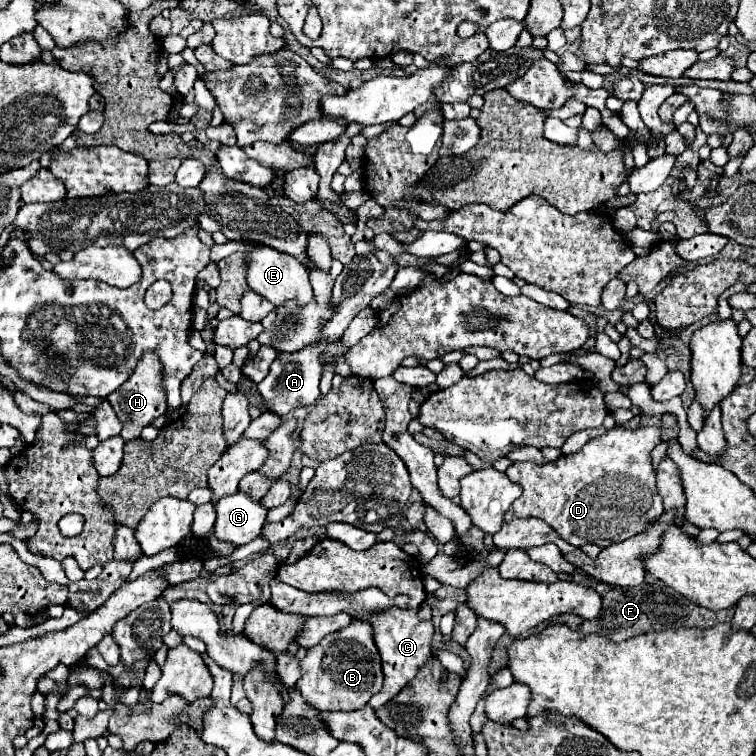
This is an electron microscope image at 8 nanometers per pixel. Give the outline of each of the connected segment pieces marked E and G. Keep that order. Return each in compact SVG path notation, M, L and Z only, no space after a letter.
M259 247L257 251L247 253L247 261L249 261L249 271L247 271L247 281L251 291L263 295L265 299L269 299L275 307L281 307L289 301L293 301L299 309L307 307L313 301L313 289L311 289L311 281L309 281L309 271L291 255L285 255L273 247Z
M245 491L221 497L215 507L215 535L217 539L229 541L233 545L245 545L253 541L261 533L269 511L261 501L251 499L251 495L247 495Z

